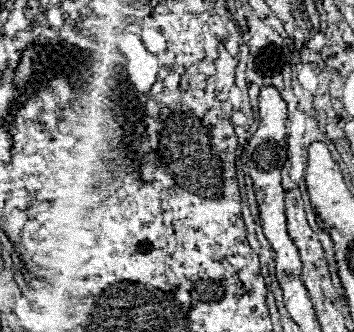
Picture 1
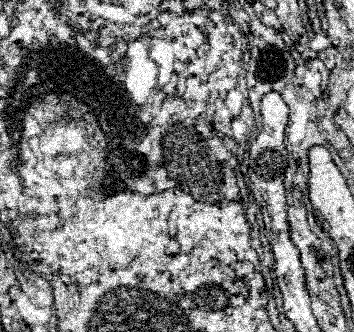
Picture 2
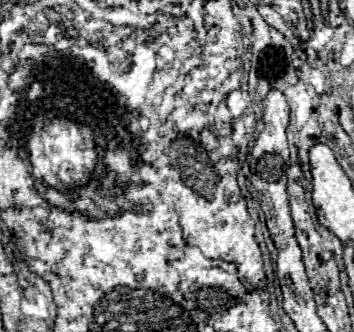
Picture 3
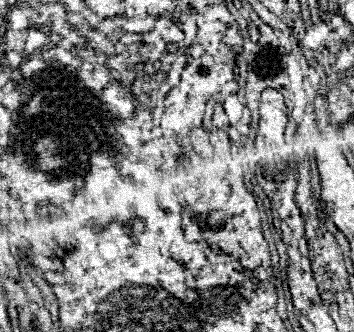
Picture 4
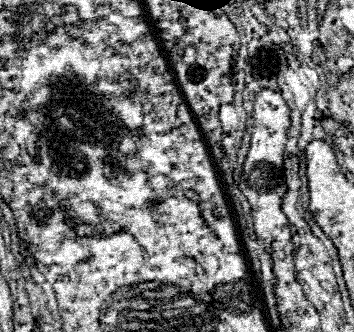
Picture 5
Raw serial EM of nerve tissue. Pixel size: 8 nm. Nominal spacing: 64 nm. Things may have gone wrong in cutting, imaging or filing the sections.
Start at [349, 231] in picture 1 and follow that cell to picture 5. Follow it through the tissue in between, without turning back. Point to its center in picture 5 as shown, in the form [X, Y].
[345, 214]

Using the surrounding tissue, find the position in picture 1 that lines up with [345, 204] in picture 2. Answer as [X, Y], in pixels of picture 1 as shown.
[346, 198]

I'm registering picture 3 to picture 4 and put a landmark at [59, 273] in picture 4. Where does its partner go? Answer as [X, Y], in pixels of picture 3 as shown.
[54, 274]

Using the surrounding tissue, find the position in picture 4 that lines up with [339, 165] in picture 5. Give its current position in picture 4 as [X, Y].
[349, 161]

